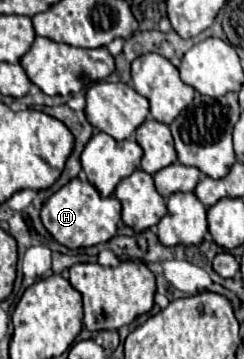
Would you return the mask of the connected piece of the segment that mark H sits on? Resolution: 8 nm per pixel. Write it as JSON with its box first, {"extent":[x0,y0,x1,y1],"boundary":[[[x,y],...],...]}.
{"extent":[40,179,122,249],"boundary":[[[72,179],[44,203],[40,217],[44,227],[58,243],[62,243],[68,249],[80,249],[80,247],[106,243],[108,239],[112,239],[118,231],[120,211],[122,211],[122,205],[114,195],[100,197],[96,187],[90,185],[88,181]]]}

